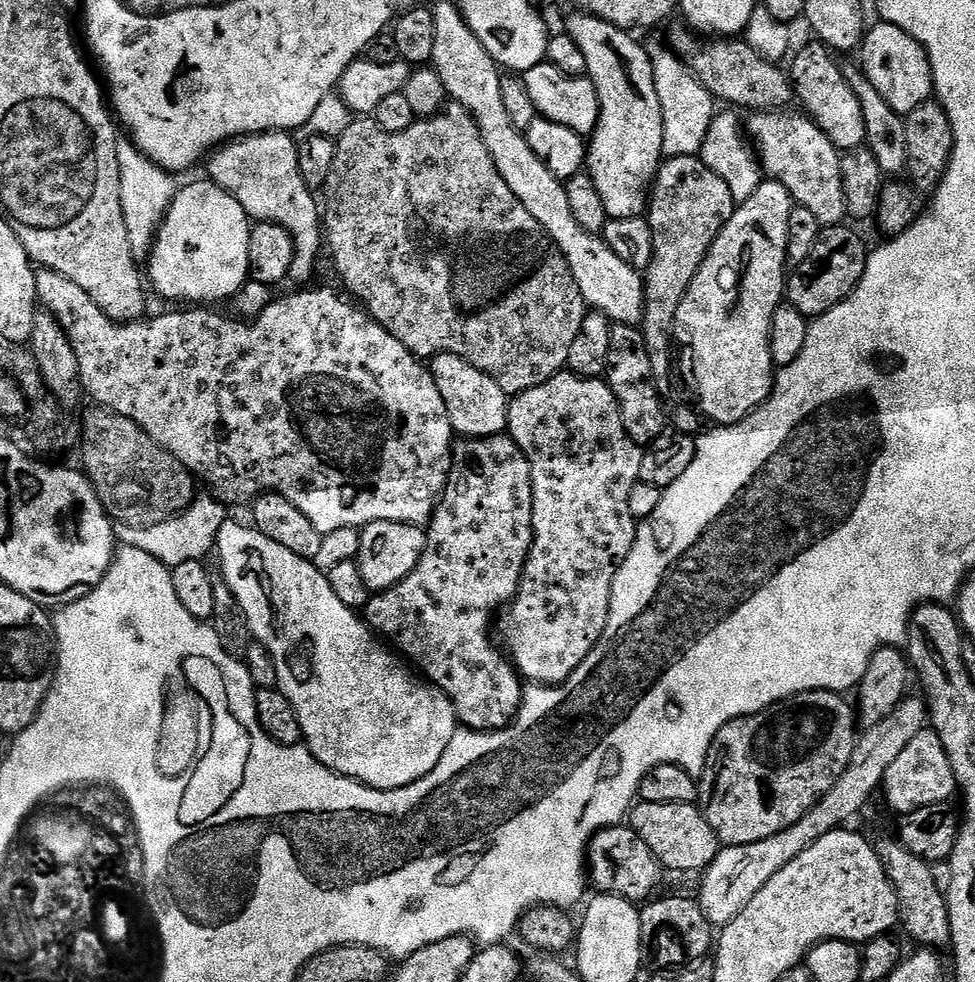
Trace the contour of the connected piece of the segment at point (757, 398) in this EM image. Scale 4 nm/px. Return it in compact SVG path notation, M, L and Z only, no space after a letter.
M768 178L762 184L757 186L748 201L741 203L737 207L736 213L724 224L724 229L718 234L718 238L710 246L710 250L706 254L706 258L702 262L702 266L698 270L698 274L694 278L694 282L690 282L688 293L682 298L682 302L678 306L678 314L676 315L677 325L684 328L684 336L688 339L688 344L692 347L692 376L696 379L696 396L700 399L698 408L705 417L708 416L716 426L725 424L737 424L746 419L751 412L760 405L765 404L772 395L772 385L774 383L774 365L772 355L770 354L770 322L774 318L774 310L785 299L786 296L786 271L789 267L788 263L788 235L790 234L790 214L794 207L794 201L791 194L786 190L786 186L779 184L777 180Z

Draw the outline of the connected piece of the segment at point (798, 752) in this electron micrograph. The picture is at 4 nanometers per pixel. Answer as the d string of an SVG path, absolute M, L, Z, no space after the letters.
M797 692L788 700L779 700L777 704L771 704L769 708L763 708L761 712L755 712L752 716L739 716L732 720L714 738L714 742L708 751L704 773L698 778L698 807L704 813L706 822L710 822L710 830L719 838L721 845L746 846L750 842L762 842L762 838L770 838L774 834L782 834L794 822L798 822L817 804L821 798L842 778L842 770L850 763L850 754L854 754L854 746L858 739L858 720L854 715L854 708L844 701L843 695L834 692Z

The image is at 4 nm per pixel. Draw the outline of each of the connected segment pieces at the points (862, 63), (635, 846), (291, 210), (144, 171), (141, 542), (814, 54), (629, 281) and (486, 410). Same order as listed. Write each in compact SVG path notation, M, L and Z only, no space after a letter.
M876 22L864 34L864 43L858 49L859 67L864 76L882 94L882 98L892 109L906 114L918 106L922 106L933 95L932 67L928 61L926 50L913 36L906 34L893 24Z
M631 826L603 828L592 837L586 853L586 872L591 887L593 884L601 893L623 896L633 902L644 902L655 897L660 879L666 876L665 869L656 861L650 846L642 842L642 838Z
M258 132L220 145L207 157L207 179L226 190L246 210L249 221L277 224L294 238L294 266L287 279L296 286L313 283L320 251L326 248L322 208L298 170L298 144L286 132Z
M131 142L118 146L118 170L122 186L122 214L126 217L126 234L130 234L130 246L137 258L144 258L152 251L154 237L164 222L169 206L178 191L177 177L146 157Z
M197 495L192 501L191 508L178 516L172 516L169 520L158 522L154 526L117 523L114 528L117 545L144 550L169 569L182 566L182 562L204 560L208 558L208 555L211 557L216 546L218 530L222 530L222 526L230 519L230 512L224 509L227 507L215 495L207 495Z
M815 42L797 51L791 57L790 79L797 101L804 103L803 111L830 138L830 142L840 150L859 148L865 143L866 122L862 118L862 106L850 90L841 65L836 65L837 57L823 44Z
M455 3L440 4L433 7L431 11L434 20L431 67L436 69L438 78L442 78L442 86L446 86L449 97L475 118L476 125L482 134L482 142L486 142L486 150L490 150L490 158L494 158L494 166L498 166L498 174L502 174L502 182L506 182L506 186L514 190L514 198L518 198L518 202L522 202L522 206L526 206L526 210L534 214L534 218L544 227L544 233L556 243L557 250L562 253L570 266L572 277L582 294L585 305L608 317L613 324L639 325L644 319L643 275L626 262L622 262L622 258L618 258L618 254L614 254L614 250L610 250L610 246L606 246L604 239L597 233L587 232L582 230L582 226L578 226L578 218L574 218L574 210L570 210L570 198L566 198L565 181L554 178L554 174L546 170L542 158L538 158L538 154L530 150L527 135L518 131L514 122L510 122L510 114L506 114L506 106L502 106L502 86L500 85L502 69L495 58L488 53L486 46L478 42L474 30L470 30L470 26L464 21L459 7Z
M449 352L431 357L430 371L438 386L438 394L442 394L442 402L446 402L446 410L452 423L452 430L457 437L484 440L488 436L499 436L507 433L510 397L508 393L502 390L502 386L498 386L498 382L494 382L494 378L490 374L478 370L478 366L466 362L466 358Z

